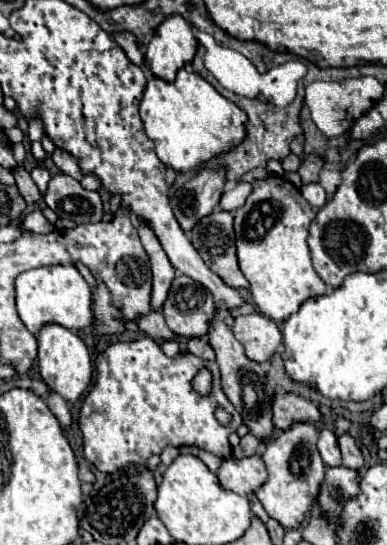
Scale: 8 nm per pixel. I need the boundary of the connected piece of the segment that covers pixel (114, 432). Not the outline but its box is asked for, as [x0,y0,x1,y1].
[79,336,241,472]

